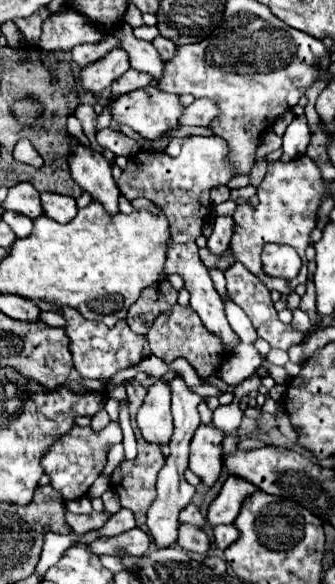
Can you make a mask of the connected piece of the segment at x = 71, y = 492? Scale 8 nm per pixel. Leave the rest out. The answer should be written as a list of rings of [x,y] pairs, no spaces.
[[[111,422],[107,428],[103,428],[101,432],[93,432],[91,428],[81,428],[75,426],[65,432],[43,456],[43,468],[45,474],[49,476],[49,484],[63,496],[63,502],[71,502],[77,500],[81,496],[85,496],[91,488],[91,484],[97,480],[97,476],[103,472],[105,468],[105,460],[107,460],[107,448],[121,442],[123,440],[123,432],[121,426],[117,422]]]

